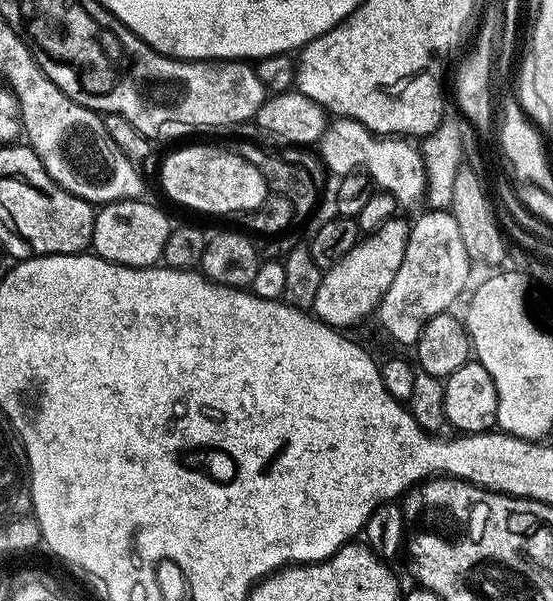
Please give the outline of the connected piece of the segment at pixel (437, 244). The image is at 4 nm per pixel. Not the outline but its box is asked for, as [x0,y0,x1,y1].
[377,210,473,345]

